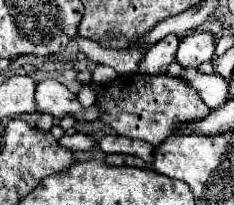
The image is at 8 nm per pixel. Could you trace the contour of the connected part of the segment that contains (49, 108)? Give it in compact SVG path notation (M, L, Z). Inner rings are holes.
M44 79L36 85L36 105L40 113L50 113L52 117L74 117L76 121L94 121L100 115L96 106L86 109L80 105L80 101L76 99L76 95L72 91L68 91L62 83L58 83L56 79Z

